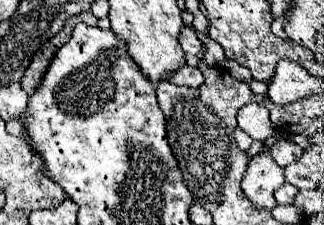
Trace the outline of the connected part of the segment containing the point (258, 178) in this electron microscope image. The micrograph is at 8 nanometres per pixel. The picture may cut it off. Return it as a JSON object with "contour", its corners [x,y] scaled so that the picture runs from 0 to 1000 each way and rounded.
{"contour":[[[880,604],[861,613],[833,609],[815,627],[815,671],[790,689],[753,778],[747,849],[753,867],[784,902],[790,929],[846,929],[852,884],[846,849],[877,822],[877,751],[852,742],[852,724],[833,707],[833,658],[852,631],[883,622]]]}

